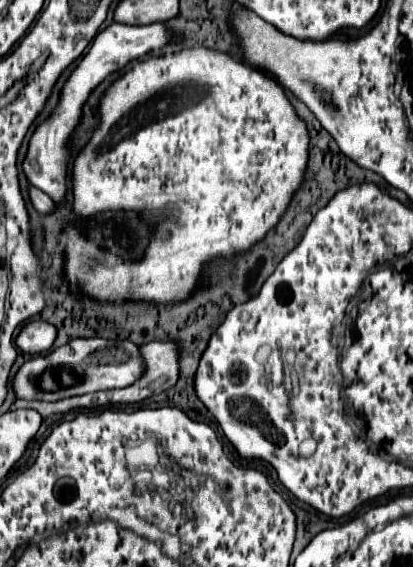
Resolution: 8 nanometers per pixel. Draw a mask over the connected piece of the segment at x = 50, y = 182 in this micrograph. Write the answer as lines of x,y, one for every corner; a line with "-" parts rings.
111,23
109,27
105,27
103,31
99,31
95,35
95,39
91,41
91,47
87,51
87,55
79,61
79,65
73,69
73,73
67,77
61,93
59,93
59,101
53,109
53,113
41,121
31,139
29,139
29,147
27,147
27,155
21,163
25,177
29,179
31,185
39,187
41,191
45,191
53,201
61,201
65,197
67,191
67,183
65,183
65,175
67,175
67,159
69,153
65,149
65,143
71,135
71,131
75,129
79,117
81,117
81,107
87,101
89,93
113,71
125,67
129,61
143,57
145,53
165,45
169,41
169,33
165,31
163,23
151,23
151,25
121,25
121,23

